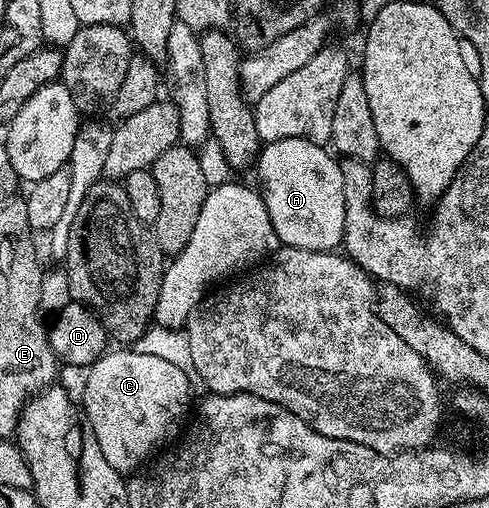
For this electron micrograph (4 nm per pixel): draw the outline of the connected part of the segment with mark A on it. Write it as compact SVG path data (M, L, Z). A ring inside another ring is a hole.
M290 138L268 142L260 149L257 171L263 181L261 193L282 245L334 251L342 247L345 232L345 184L341 165L323 146L311 150L308 142L308 138Z

